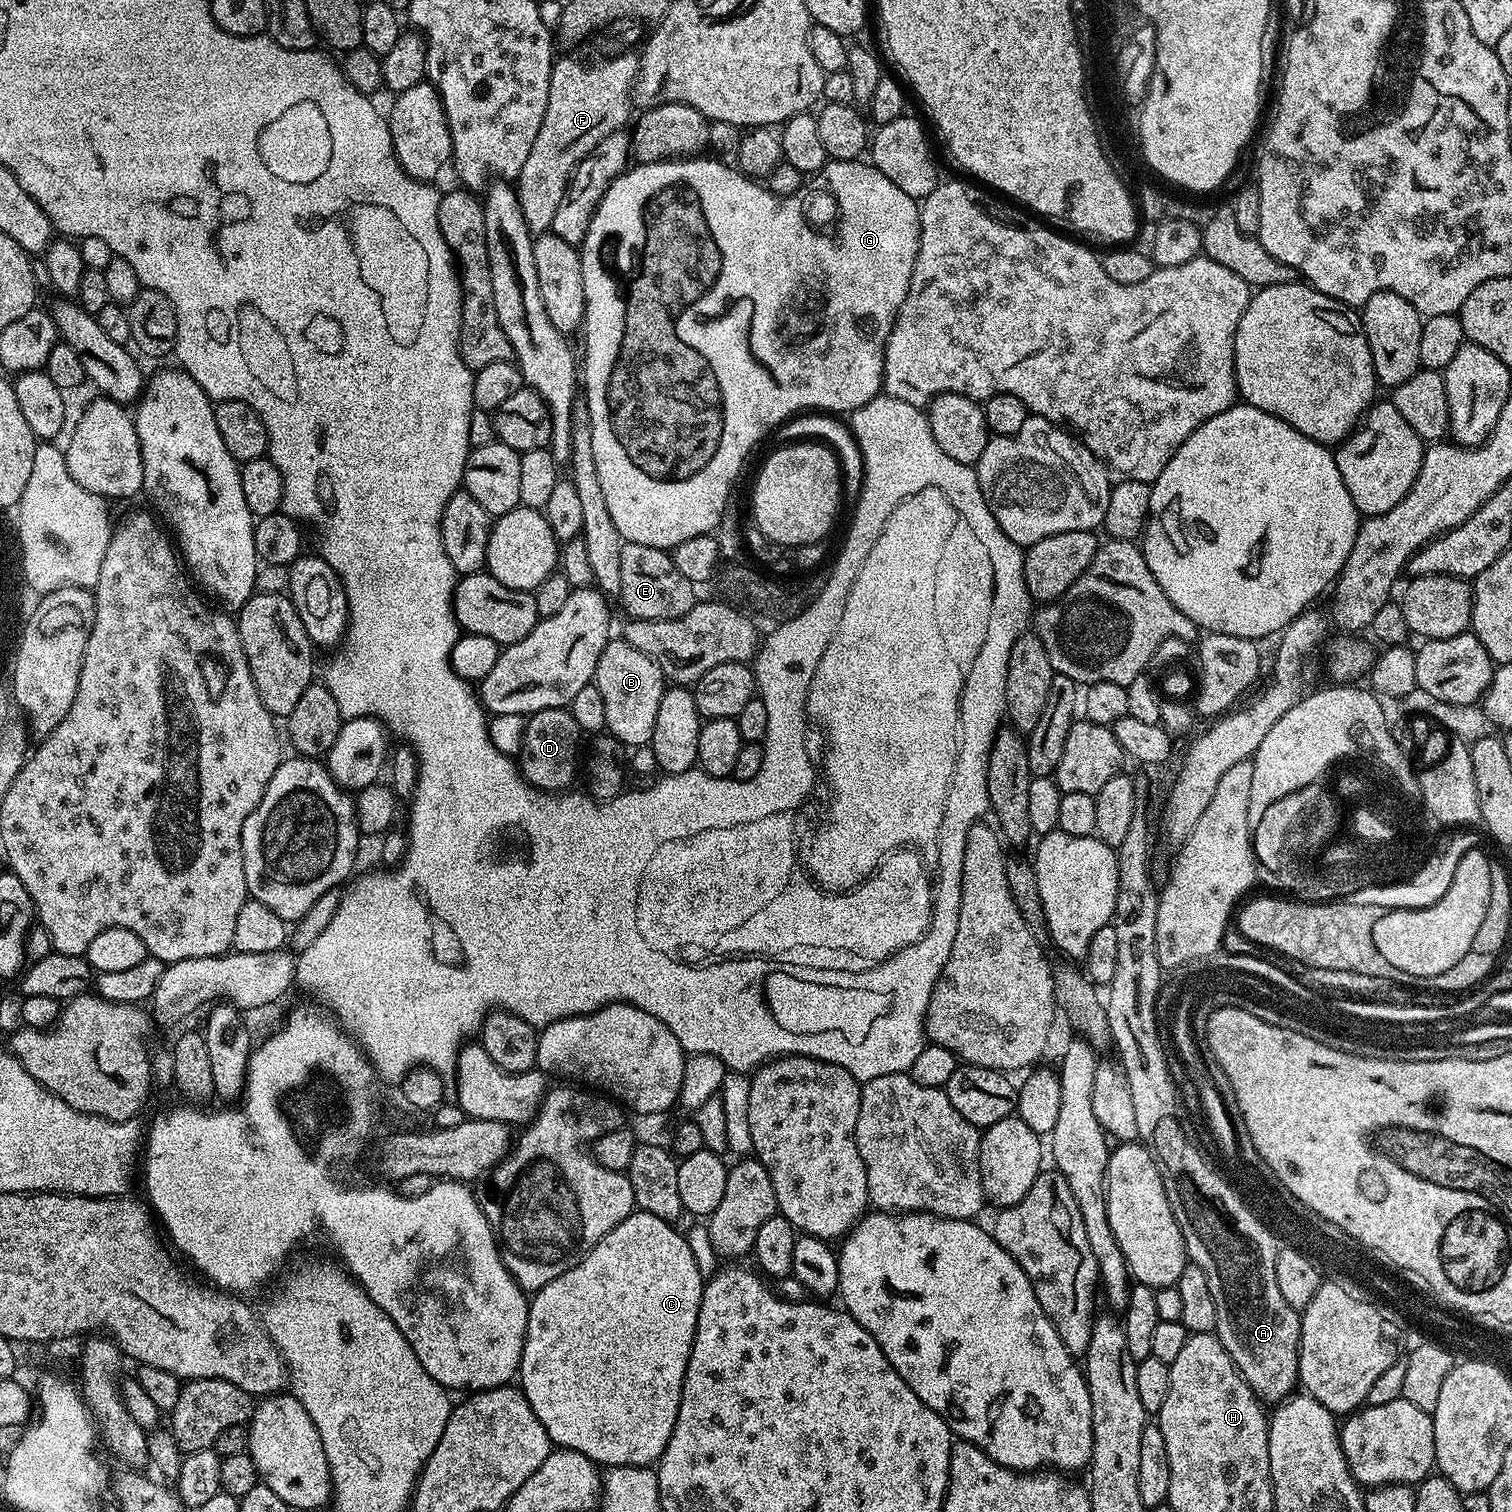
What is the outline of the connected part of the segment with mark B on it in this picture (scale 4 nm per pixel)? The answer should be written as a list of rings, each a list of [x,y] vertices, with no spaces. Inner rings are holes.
[[[623,638],[609,639],[608,645],[602,650],[602,658],[598,658],[594,682],[602,694],[606,705],[607,731],[620,742],[621,745],[635,750],[651,745],[654,734],[654,722],[658,719],[658,706],[662,703],[662,694],[666,687],[665,676],[656,661],[652,660],[640,650],[635,649]]]

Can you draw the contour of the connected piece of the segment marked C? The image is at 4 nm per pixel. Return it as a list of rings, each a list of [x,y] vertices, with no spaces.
[[[633,1210],[625,1220],[618,1222],[614,1230],[606,1233],[580,1259],[578,1266],[566,1270],[566,1274],[558,1274],[554,1282],[536,1291],[528,1305],[528,1325],[520,1359],[518,1387],[530,1402],[534,1414],[538,1414],[538,1422],[542,1422],[546,1434],[552,1439],[556,1448],[569,1448],[575,1452],[581,1452],[598,1466],[608,1468],[647,1468],[659,1461],[660,1455],[666,1450],[666,1442],[670,1442],[670,1434],[678,1418],[684,1375],[686,1366],[690,1362],[690,1350],[694,1346],[698,1310],[705,1283],[706,1277],[698,1270],[698,1262],[694,1262],[694,1254],[690,1254],[687,1235],[683,1231],[679,1232],[676,1226],[667,1220],[649,1212]]]

